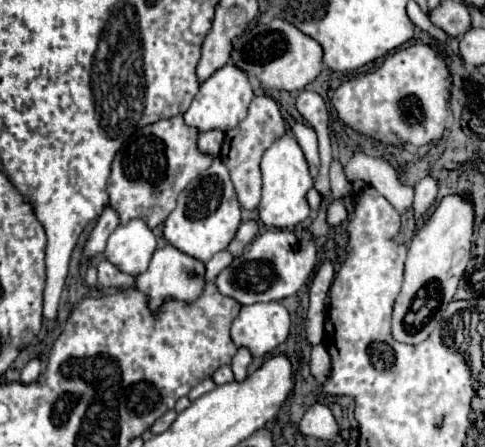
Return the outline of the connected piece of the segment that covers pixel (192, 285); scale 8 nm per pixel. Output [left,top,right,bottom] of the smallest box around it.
[135,246,207,314]

